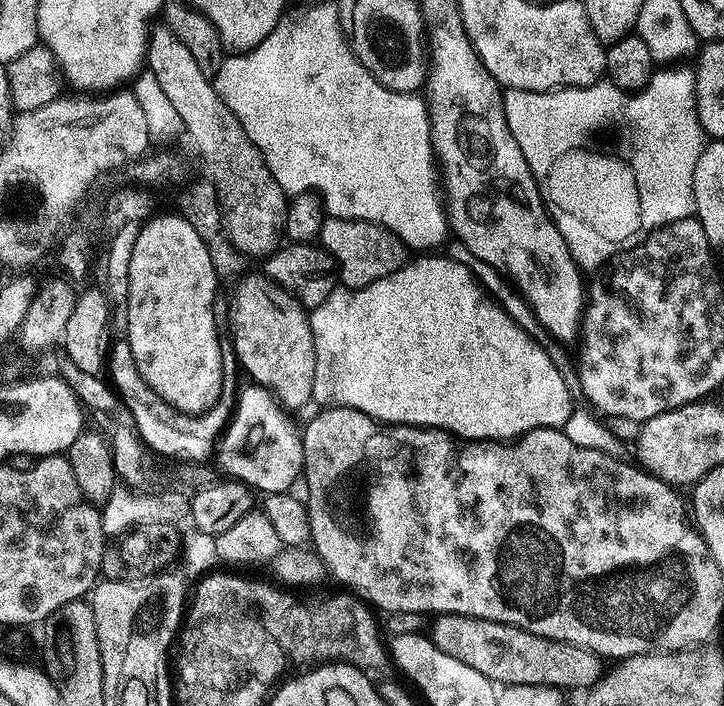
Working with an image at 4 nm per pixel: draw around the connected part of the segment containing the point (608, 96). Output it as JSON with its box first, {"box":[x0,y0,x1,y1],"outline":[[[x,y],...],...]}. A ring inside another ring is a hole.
{"box":[504,66,706,270],"outline":[[[668,66],[663,70],[653,71],[650,82],[638,92],[625,92],[611,82],[597,82],[585,88],[557,88],[551,92],[531,92],[530,90],[518,90],[517,88],[504,88],[504,113],[506,122],[510,126],[510,134],[514,134],[514,142],[522,150],[526,158],[526,166],[530,166],[534,182],[538,186],[540,196],[544,200],[544,206],[548,209],[548,215],[558,226],[562,238],[568,247],[568,254],[575,260],[581,269],[596,270],[605,262],[616,255],[617,246],[624,246],[633,239],[632,235],[640,228],[640,223],[645,220],[648,226],[659,226],[673,220],[686,220],[693,215],[695,209],[695,196],[692,193],[694,182],[694,170],[698,165],[699,155],[706,145],[706,133],[700,125],[698,110],[696,109],[696,74],[691,67]],[[655,192],[661,192],[668,196],[668,208],[648,208],[644,212],[643,196],[652,196]]]}

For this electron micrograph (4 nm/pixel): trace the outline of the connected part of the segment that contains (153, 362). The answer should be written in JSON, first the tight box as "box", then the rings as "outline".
{"box":[126,215,222,416],"outline":[[[153,215],[143,225],[138,240],[134,242],[126,295],[128,307],[126,339],[132,351],[134,366],[138,366],[138,374],[142,374],[150,390],[154,390],[154,394],[161,396],[179,412],[197,416],[200,412],[213,408],[222,394],[221,333],[218,331],[212,309],[218,300],[216,296],[218,275],[211,264],[206,242],[198,236],[198,231],[189,220],[183,215],[160,215]]]}

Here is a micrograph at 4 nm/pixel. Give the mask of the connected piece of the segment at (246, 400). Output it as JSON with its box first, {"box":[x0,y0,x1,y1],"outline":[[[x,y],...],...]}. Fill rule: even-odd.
{"box":[218,387,302,494],"outline":[[[251,387],[239,389],[232,419],[219,439],[218,458],[224,467],[223,475],[242,481],[260,494],[287,492],[302,472],[301,433],[288,421],[289,413],[267,388]]]}

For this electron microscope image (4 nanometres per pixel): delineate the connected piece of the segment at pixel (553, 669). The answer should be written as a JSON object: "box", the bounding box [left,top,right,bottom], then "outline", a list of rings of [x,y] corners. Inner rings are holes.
{"box":[430,613,602,690],"outline":[[[439,613],[433,620],[430,638],[432,644],[448,654],[465,662],[478,673],[500,686],[509,684],[542,684],[545,688],[581,688],[587,690],[602,675],[601,657],[589,648],[579,648],[566,642],[542,638],[530,634],[518,626],[502,622],[490,622],[468,615]]]}

